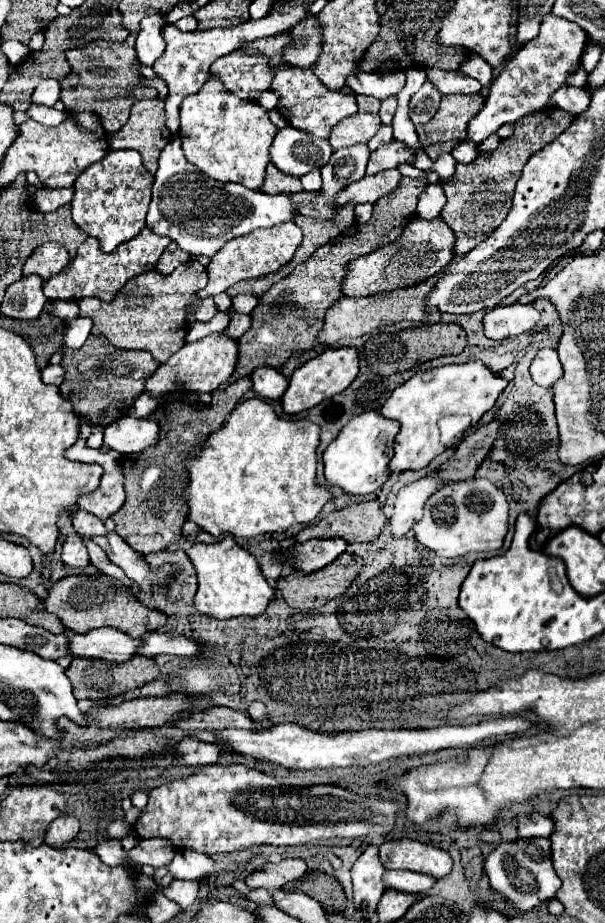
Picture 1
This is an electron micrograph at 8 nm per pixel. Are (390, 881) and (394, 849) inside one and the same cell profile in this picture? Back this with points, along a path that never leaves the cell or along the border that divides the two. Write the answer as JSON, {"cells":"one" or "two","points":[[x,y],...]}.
{"cells":"two","points":[[386,869],[389,869],[390,871],[396,870],[422,872],[423,874],[433,875],[435,876],[435,878],[438,879]]}

